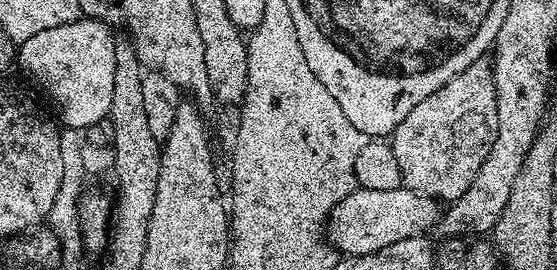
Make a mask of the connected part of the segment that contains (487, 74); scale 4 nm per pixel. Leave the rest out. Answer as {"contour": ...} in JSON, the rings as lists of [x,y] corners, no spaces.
{"contour":[[[482,57],[437,88],[433,96],[425,96],[390,135],[403,186],[443,204],[454,202],[473,184],[497,140],[498,131],[495,68]]]}

